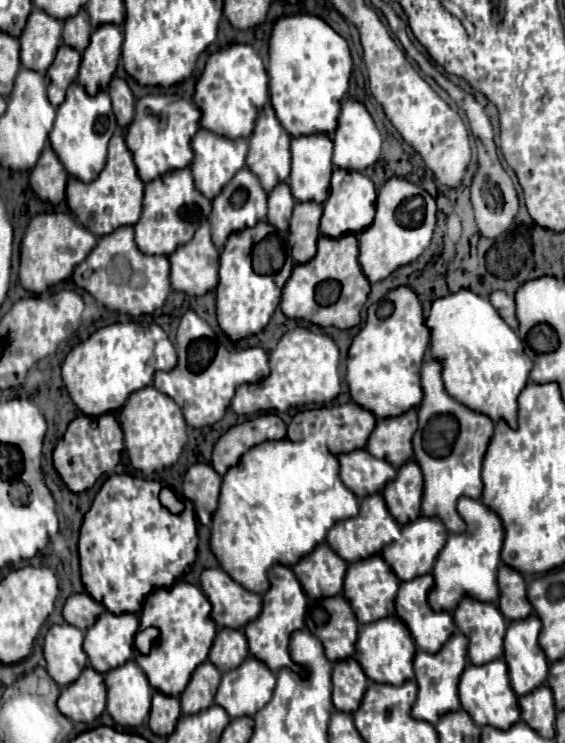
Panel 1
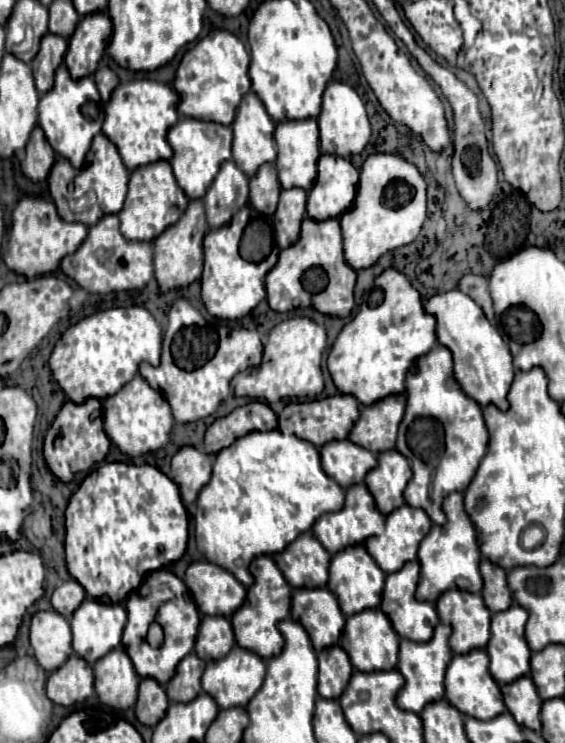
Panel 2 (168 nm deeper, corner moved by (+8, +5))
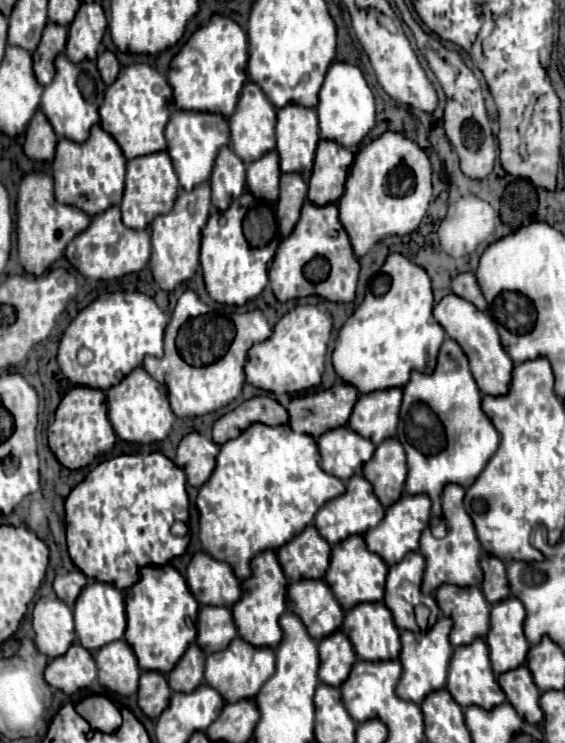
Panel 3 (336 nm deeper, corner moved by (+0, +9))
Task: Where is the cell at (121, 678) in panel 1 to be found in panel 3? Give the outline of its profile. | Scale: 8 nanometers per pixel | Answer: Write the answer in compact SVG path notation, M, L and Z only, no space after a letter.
M114 641L106 647L100 647L94 653L96 667L98 667L98 681L120 695L132 695L138 689L140 667L130 651L126 641Z

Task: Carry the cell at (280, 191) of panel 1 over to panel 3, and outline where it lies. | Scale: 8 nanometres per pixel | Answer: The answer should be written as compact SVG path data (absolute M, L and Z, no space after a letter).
M272 149L246 167L246 187L258 199L276 201L280 173L282 171L278 167L278 153Z

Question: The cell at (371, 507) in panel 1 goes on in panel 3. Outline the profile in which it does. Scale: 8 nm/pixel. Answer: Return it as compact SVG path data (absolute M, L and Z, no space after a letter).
M352 475L346 483L346 491L340 497L330 499L328 503L324 503L318 509L318 513L314 517L314 525L318 527L318 533L330 545L334 545L334 543L346 539L348 535L362 535L370 527L376 527L382 521L382 515L384 515L384 507L382 507L382 503L378 503L370 483L362 475Z

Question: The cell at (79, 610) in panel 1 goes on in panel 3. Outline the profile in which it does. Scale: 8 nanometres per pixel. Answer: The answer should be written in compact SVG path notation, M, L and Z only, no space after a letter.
M74 569L74 571L66 573L66 575L56 575L56 579L54 579L54 591L56 591L56 595L58 595L68 607L74 605L76 597L80 595L80 591L82 591L86 585L88 585L88 579L86 579L86 575L82 575L82 571L78 571L78 569Z

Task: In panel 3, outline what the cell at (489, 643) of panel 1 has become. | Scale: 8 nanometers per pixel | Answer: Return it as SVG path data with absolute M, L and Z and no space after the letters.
M442 585L434 593L434 599L440 611L454 621L450 631L450 643L454 647L472 643L490 629L490 605L480 587Z

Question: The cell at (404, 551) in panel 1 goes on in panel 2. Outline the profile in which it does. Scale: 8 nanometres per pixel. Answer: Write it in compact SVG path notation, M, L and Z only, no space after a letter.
M406 505L406 507L398 507L398 511L392 511L386 517L386 531L378 537L366 539L364 545L366 545L366 551L370 551L370 555L374 555L374 561L378 563L378 567L382 567L382 571L394 573L394 571L400 571L404 567L404 563L416 559L420 541L430 533L430 529L432 529L432 521L426 515L426 511Z

